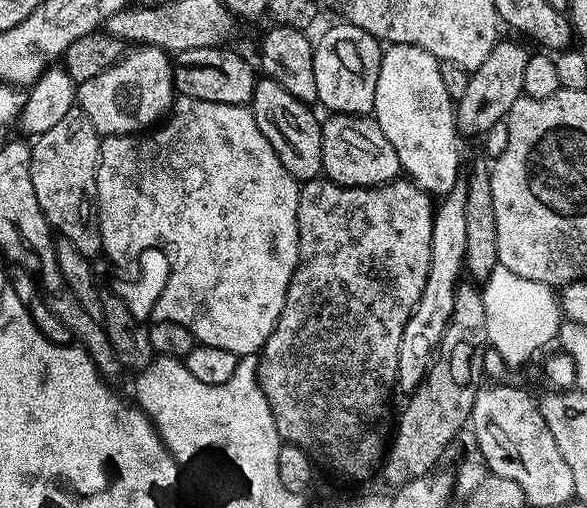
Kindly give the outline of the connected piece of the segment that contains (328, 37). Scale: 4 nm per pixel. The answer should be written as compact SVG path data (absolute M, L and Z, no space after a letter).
M347 24L332 25L320 38L315 38L312 58L316 95L319 104L324 104L332 113L368 115L373 112L382 45L362 27Z

